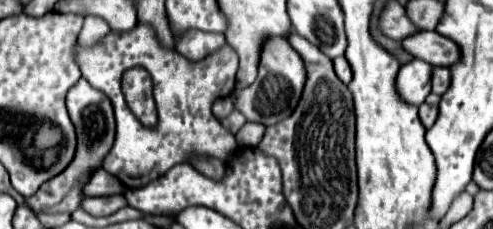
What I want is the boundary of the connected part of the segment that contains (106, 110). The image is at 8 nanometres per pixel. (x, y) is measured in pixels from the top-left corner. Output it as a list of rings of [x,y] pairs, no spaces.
[[[81,78],[67,94],[67,110],[71,114],[71,122],[77,132],[77,150],[71,164],[55,178],[45,182],[31,198],[27,198],[27,204],[33,210],[45,210],[45,212],[73,212],[81,206],[83,200],[83,186],[89,182],[91,174],[103,166],[103,158],[109,154],[113,140],[115,140],[115,118],[113,118],[113,106],[105,94],[95,90],[85,78]]]

